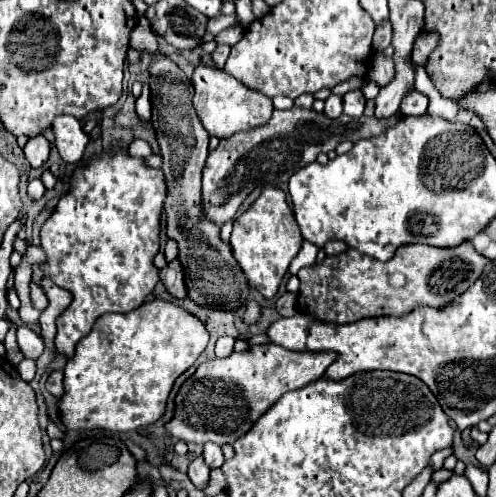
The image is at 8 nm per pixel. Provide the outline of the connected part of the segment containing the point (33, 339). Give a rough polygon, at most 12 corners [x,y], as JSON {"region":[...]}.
{"region":[[27,325],[17,327],[17,345],[29,359],[39,359],[45,347]]}

